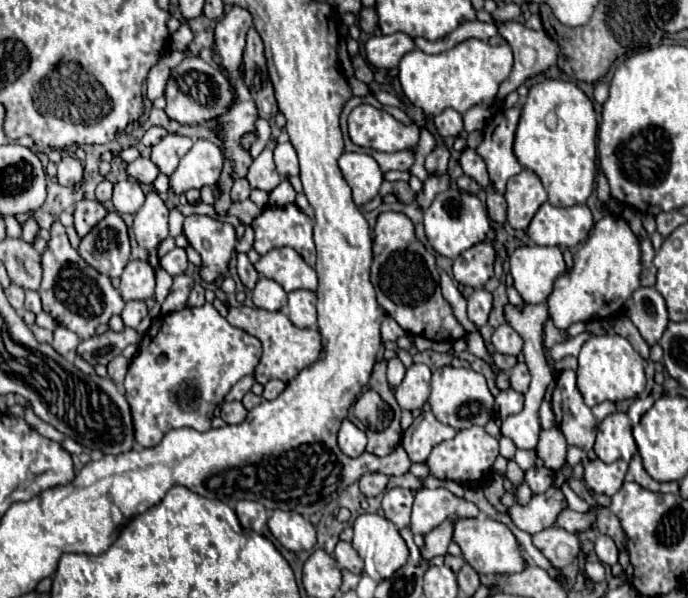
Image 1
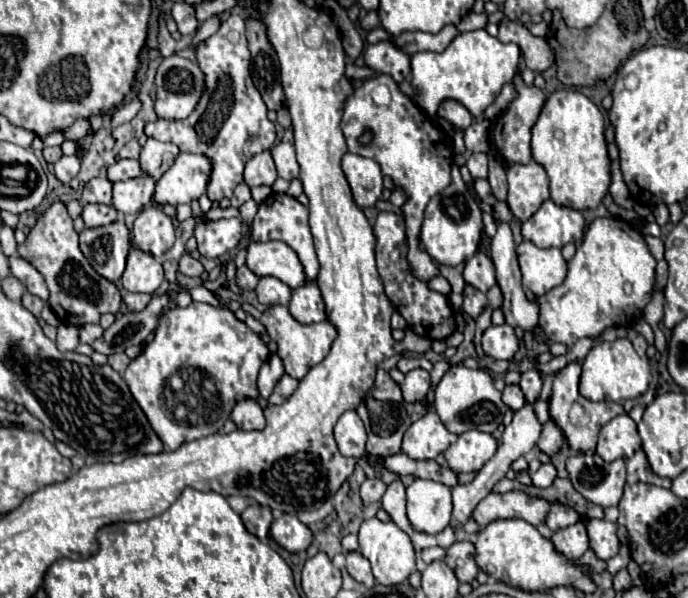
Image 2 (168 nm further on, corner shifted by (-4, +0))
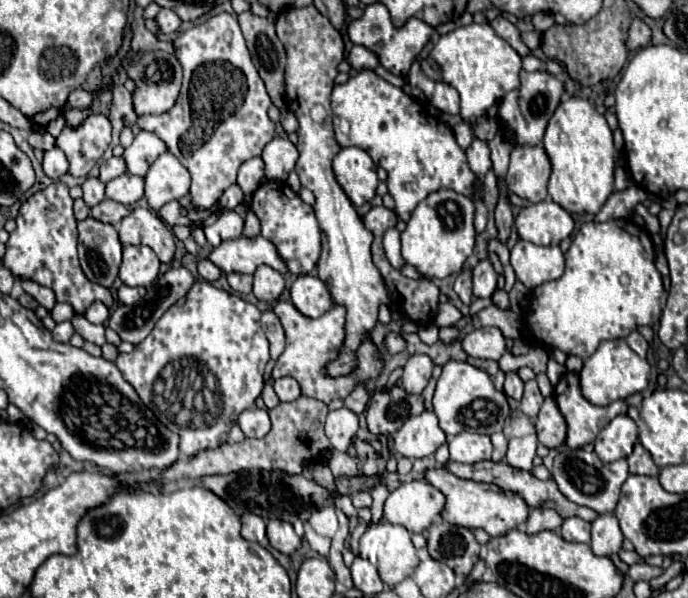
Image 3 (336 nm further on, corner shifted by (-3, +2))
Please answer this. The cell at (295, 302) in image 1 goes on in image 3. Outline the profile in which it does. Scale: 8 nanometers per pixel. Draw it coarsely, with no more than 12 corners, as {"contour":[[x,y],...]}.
{"contour":[[303,274],[291,284],[291,302],[309,318],[333,306],[325,282]]}

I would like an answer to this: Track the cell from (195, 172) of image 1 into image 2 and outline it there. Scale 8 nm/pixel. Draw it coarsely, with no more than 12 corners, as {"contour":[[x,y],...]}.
{"contour":[[182,152],[156,182],[156,204],[206,194],[212,160]]}

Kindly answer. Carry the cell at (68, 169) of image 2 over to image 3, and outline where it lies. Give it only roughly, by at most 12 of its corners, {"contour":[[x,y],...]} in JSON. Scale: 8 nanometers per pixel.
{"contour":[[59,148],[43,154],[43,172],[59,180],[69,162]]}

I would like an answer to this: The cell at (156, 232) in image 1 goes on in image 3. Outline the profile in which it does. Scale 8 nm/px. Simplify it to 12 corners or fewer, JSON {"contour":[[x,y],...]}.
{"contour":[[145,208],[119,222],[119,240],[147,244],[161,262],[175,256],[175,236]]}

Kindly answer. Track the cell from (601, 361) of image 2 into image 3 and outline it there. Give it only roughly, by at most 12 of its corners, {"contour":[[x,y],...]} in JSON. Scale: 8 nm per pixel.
{"contour":[[623,338],[601,342],[579,373],[597,406],[647,388],[651,367]]}

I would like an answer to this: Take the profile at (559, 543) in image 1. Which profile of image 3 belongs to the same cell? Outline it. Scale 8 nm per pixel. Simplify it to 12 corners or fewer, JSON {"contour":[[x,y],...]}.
{"contour":[[567,518],[561,536],[567,542],[589,542],[589,522]]}

